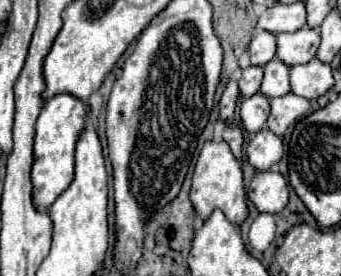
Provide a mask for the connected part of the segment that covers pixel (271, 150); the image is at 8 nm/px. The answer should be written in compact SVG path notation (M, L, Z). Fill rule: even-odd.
M262 128L260 132L252 134L246 154L256 170L270 170L282 158L284 142L270 128Z

